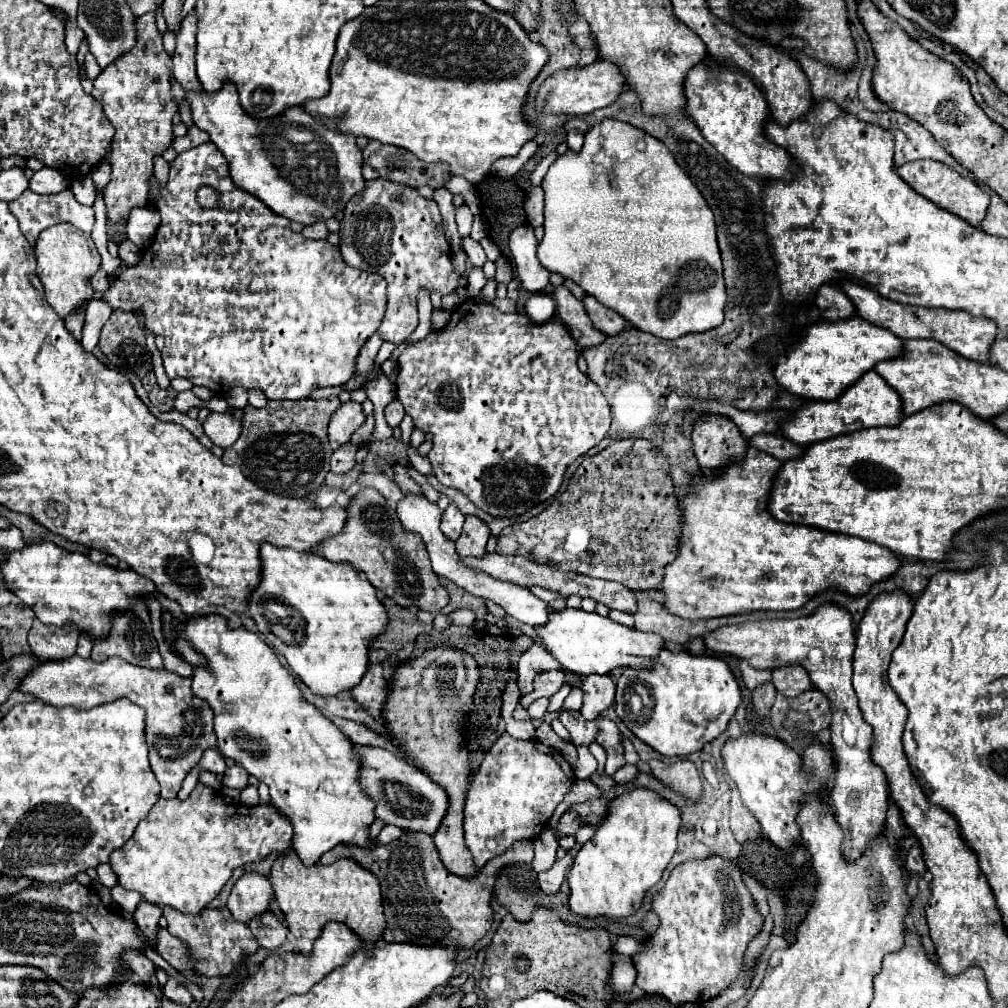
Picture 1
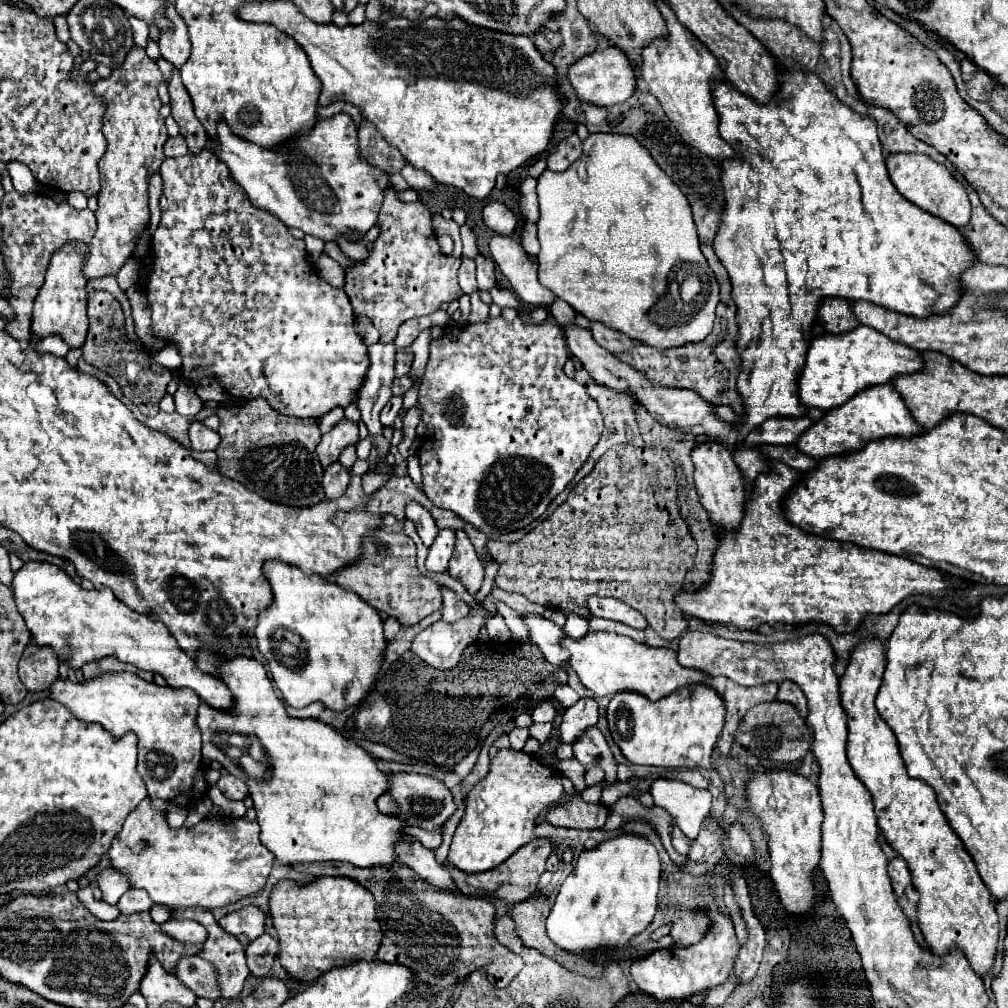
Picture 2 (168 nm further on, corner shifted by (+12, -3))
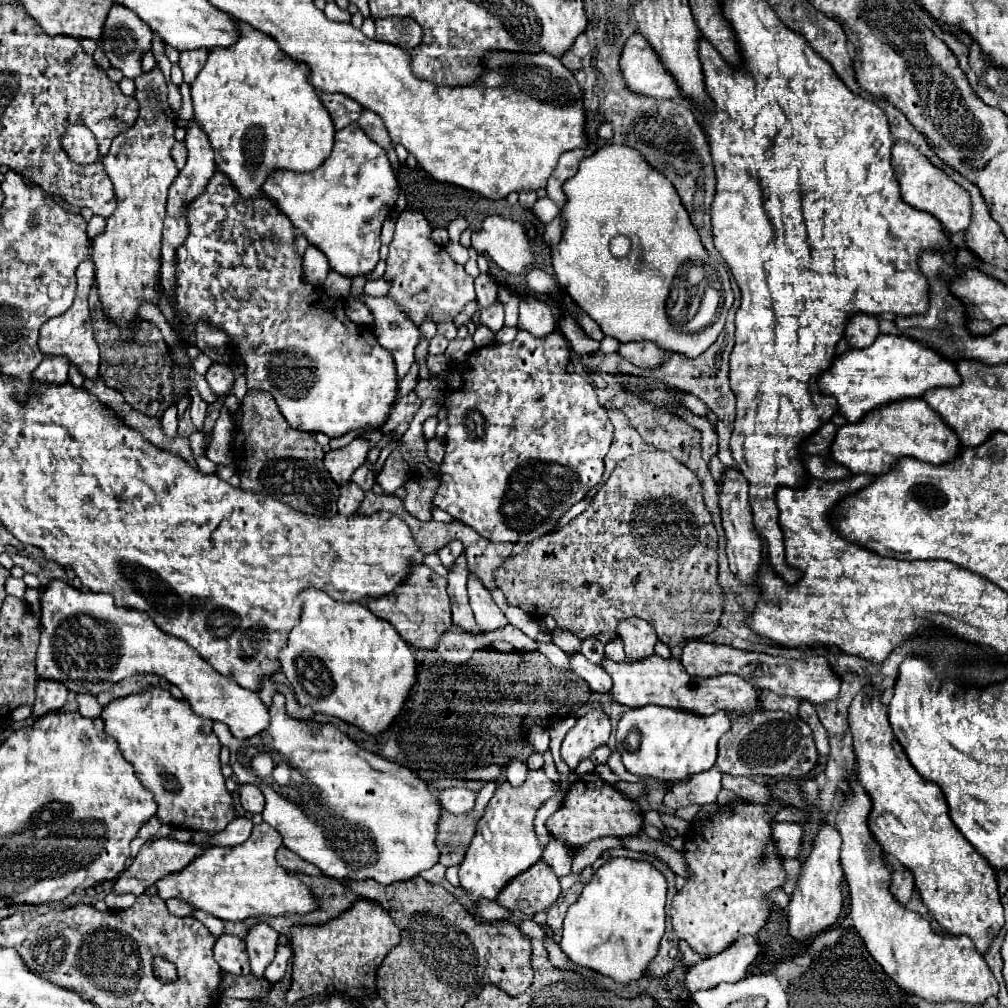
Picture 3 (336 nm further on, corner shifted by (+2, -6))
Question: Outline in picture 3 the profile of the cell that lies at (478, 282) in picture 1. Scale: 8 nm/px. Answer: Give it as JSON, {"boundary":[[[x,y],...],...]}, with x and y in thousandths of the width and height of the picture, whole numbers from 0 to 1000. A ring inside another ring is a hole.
{"boundary":[[[473,323],[471,331],[469,331],[469,337],[471,337],[471,343],[473,343],[473,345],[485,343],[485,341],[491,337],[491,329],[485,327],[483,323]]]}

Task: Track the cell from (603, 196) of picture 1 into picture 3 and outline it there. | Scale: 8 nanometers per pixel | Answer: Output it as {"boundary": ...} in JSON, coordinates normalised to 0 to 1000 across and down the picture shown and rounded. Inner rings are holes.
{"boundary":[[[600,143],[588,155],[576,159],[574,171],[559,183],[559,190],[563,196],[557,206],[559,236],[547,248],[549,268],[555,284],[572,300],[576,308],[580,308],[596,323],[600,333],[608,333],[614,339],[646,337],[656,347],[680,351],[684,355],[699,349],[711,337],[713,329],[719,323],[721,310],[727,304],[727,290],[719,264],[703,256],[668,183],[664,183],[664,179],[660,179],[654,169],[644,165],[634,149],[614,143]],[[614,232],[626,238],[626,250],[620,256],[608,256],[604,250],[604,238]],[[680,264],[695,264],[695,272],[699,272],[699,278],[707,278],[707,286],[713,290],[713,304],[707,321],[693,325],[688,321],[684,323],[686,315],[691,310],[689,302],[693,298],[693,290],[682,290],[682,296],[678,300],[674,298],[674,310],[668,308],[670,313],[666,313],[666,310],[662,308],[668,278],[672,270],[680,270]]]}

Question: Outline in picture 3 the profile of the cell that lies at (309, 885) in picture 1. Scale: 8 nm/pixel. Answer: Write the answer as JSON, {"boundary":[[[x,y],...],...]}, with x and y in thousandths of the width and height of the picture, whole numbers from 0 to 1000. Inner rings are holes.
{"boundary":[[[356,891],[338,909],[314,919],[291,919],[291,976],[285,984],[287,996],[311,986],[344,986],[352,992],[368,990],[372,984],[372,966],[388,940],[396,937],[396,921],[376,895]]]}

